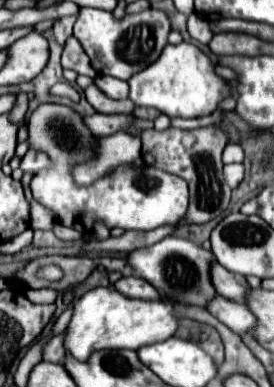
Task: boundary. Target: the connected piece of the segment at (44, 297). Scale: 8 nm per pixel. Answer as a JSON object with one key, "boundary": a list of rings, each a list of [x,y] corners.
{"boundary":[[[30,289],[30,301],[32,301],[32,303],[50,305],[50,303],[56,301],[56,291],[52,291],[52,289],[40,289],[40,291]]]}

